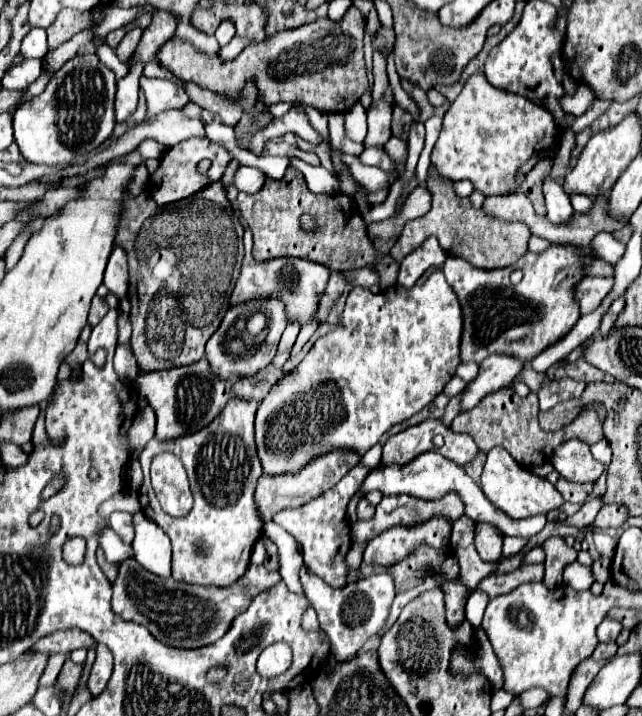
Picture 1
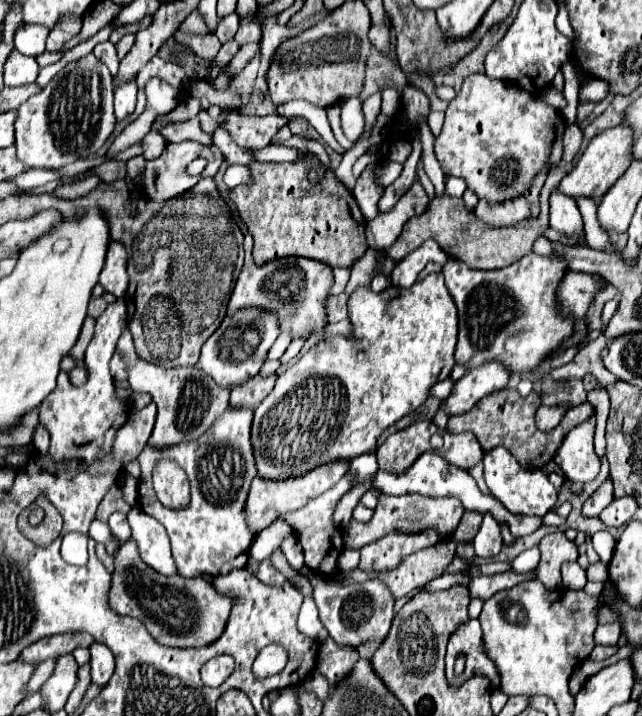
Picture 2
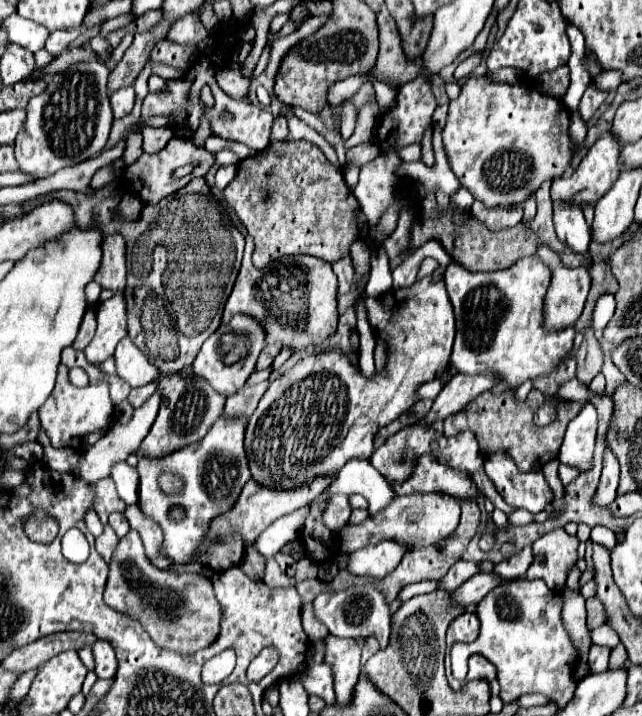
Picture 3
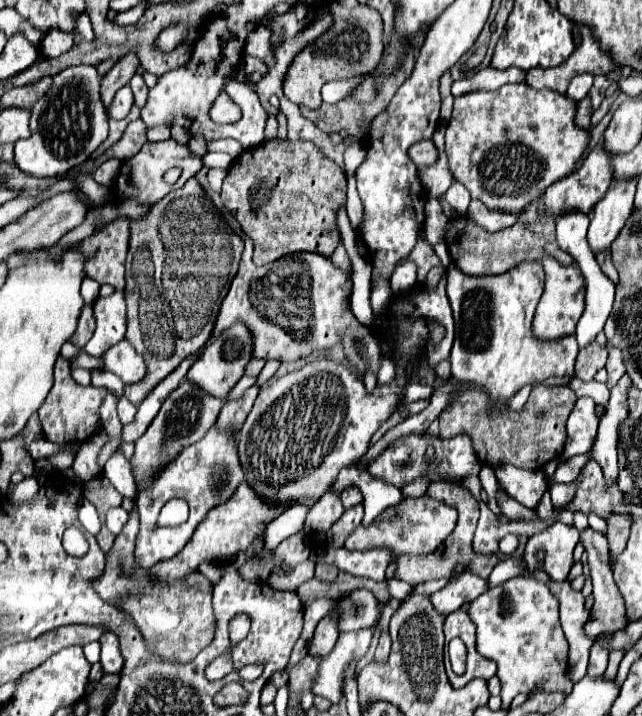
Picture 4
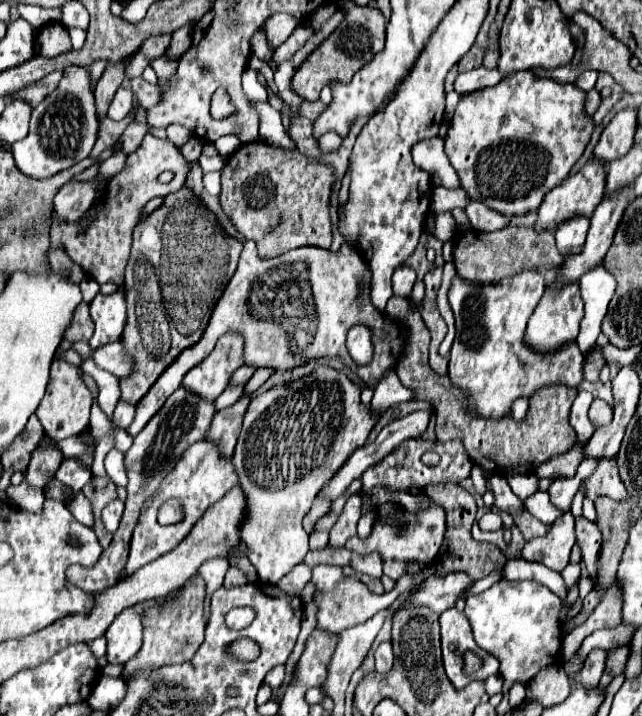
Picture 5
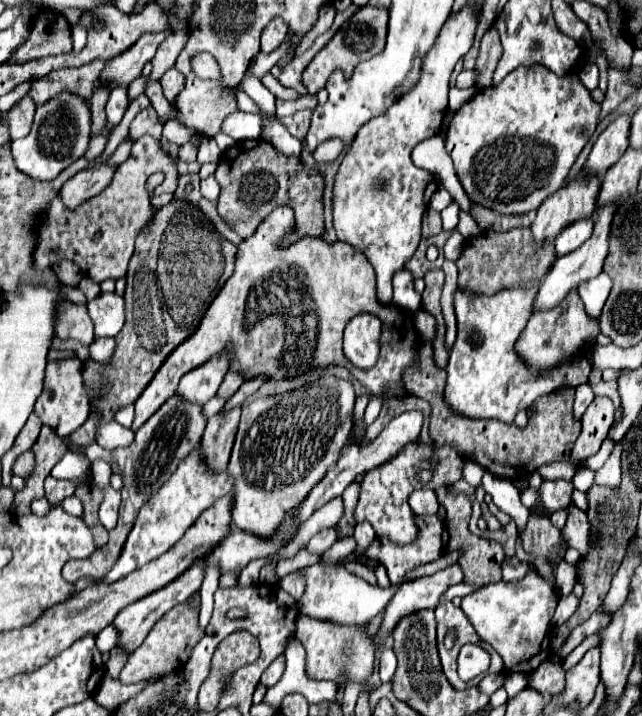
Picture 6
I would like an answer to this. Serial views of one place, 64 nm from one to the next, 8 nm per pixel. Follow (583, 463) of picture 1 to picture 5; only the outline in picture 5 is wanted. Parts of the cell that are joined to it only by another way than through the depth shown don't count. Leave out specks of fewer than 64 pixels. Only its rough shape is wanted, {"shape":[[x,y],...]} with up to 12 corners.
{"shape":[[580,390],[570,424],[578,442],[588,442],[594,428],[588,420],[592,394]]}

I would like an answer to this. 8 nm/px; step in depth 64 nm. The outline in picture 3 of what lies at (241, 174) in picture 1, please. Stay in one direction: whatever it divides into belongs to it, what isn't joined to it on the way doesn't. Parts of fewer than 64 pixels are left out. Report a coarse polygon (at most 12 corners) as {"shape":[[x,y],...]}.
{"shape":[[236,166],[218,168],[216,188],[224,190],[236,176]]}

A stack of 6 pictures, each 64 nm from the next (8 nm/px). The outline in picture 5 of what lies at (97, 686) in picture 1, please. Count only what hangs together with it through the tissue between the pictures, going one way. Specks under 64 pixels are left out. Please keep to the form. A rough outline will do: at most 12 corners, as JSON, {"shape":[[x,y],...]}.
{"shape":[[166,596],[122,610],[106,632],[108,662],[124,664],[142,646],[146,612],[174,602]]}

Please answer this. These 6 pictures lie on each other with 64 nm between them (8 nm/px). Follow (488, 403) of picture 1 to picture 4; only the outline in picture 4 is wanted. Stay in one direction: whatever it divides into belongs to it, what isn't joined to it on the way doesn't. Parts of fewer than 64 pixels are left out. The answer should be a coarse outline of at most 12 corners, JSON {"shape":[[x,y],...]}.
{"shape":[[532,388],[520,414],[456,392],[440,438],[468,434],[482,466],[560,458],[576,394]]}

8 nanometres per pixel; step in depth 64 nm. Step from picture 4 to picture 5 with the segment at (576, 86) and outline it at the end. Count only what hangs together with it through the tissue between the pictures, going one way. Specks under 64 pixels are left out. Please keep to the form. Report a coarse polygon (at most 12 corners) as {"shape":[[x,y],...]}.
{"shape":[[586,70],[576,78],[576,86],[584,92],[596,86],[598,72]]}

